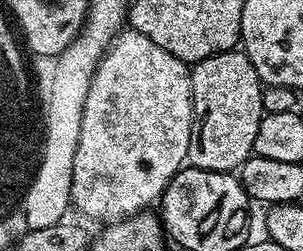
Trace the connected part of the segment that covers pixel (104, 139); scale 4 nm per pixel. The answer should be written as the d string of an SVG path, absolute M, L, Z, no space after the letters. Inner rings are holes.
M133 30L121 31L120 35L112 41L108 51L105 52L97 64L90 90L84 99L82 110L82 128L78 134L78 150L74 150L74 170L72 171L72 199L71 207L76 208L88 220L101 220L101 225L107 226L118 220L125 220L131 216L143 213L151 203L152 205L163 195L164 188L169 181L180 173L185 167L190 150L190 130L192 129L192 74L189 65L174 57L167 50L162 50L157 43L149 37Z

